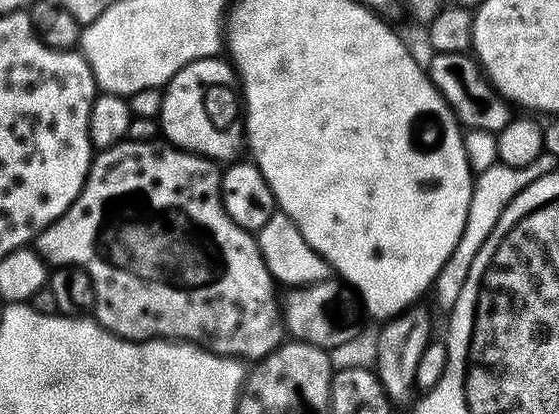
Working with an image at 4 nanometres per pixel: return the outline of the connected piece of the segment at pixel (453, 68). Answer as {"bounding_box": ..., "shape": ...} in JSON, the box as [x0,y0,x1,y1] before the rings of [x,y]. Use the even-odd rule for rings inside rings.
{"bounding_box":[427,52,515,134],"shape":[[[468,52],[433,53],[430,58],[429,65],[427,61],[427,72],[431,83],[466,130],[478,129],[499,134],[509,121],[514,120],[515,113],[509,102],[493,90],[485,74],[481,72],[480,65]]]}

